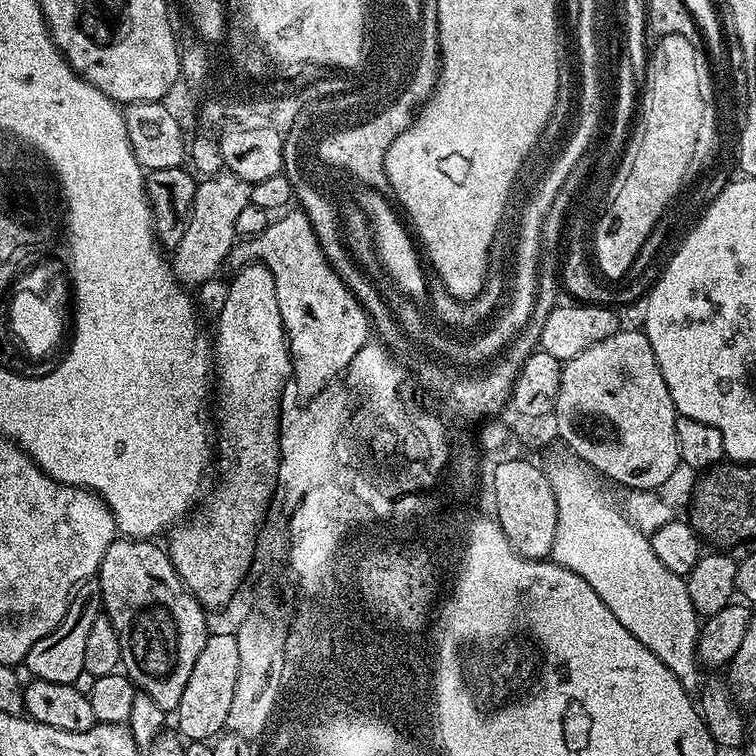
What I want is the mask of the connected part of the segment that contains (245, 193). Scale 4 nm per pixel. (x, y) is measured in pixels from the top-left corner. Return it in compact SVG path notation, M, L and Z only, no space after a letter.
M223 170L217 173L216 176L210 176L201 179L196 186L196 194L194 202L192 203L192 215L188 217L184 225L184 233L180 239L179 246L174 249L172 262L170 268L178 277L179 283L184 286L192 284L192 286L199 286L212 277L215 277L220 271L220 267L225 267L226 261L230 253L232 253L233 244L237 243L238 237L236 235L236 223L238 222L238 213L241 210L246 210L249 204L250 186L242 178L238 178L230 171Z

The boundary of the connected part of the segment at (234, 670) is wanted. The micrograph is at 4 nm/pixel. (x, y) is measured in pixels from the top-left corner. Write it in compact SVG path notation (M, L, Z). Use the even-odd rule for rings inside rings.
M213 631L206 638L206 646L194 661L194 670L186 690L182 690L179 735L188 742L208 742L219 737L226 728L226 714L230 714L230 702L234 699L234 688L238 686L238 642L229 632Z

